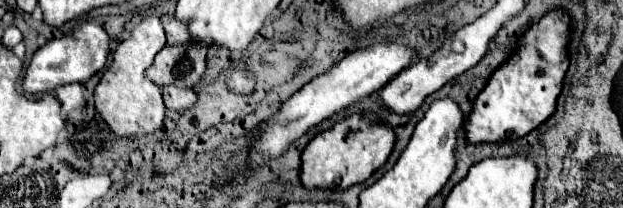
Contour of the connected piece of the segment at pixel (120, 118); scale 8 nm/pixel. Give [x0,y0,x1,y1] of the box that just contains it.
[95,17,165,137]

